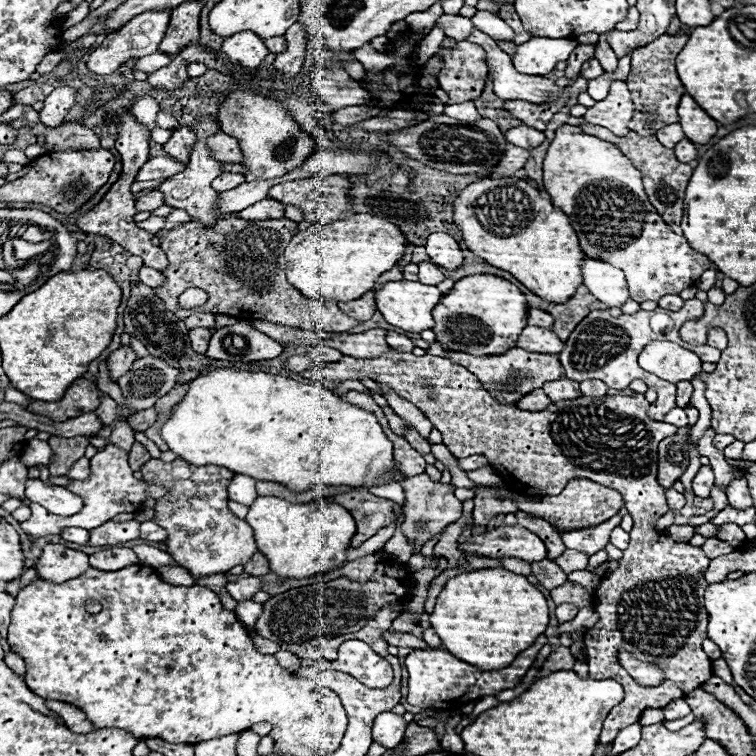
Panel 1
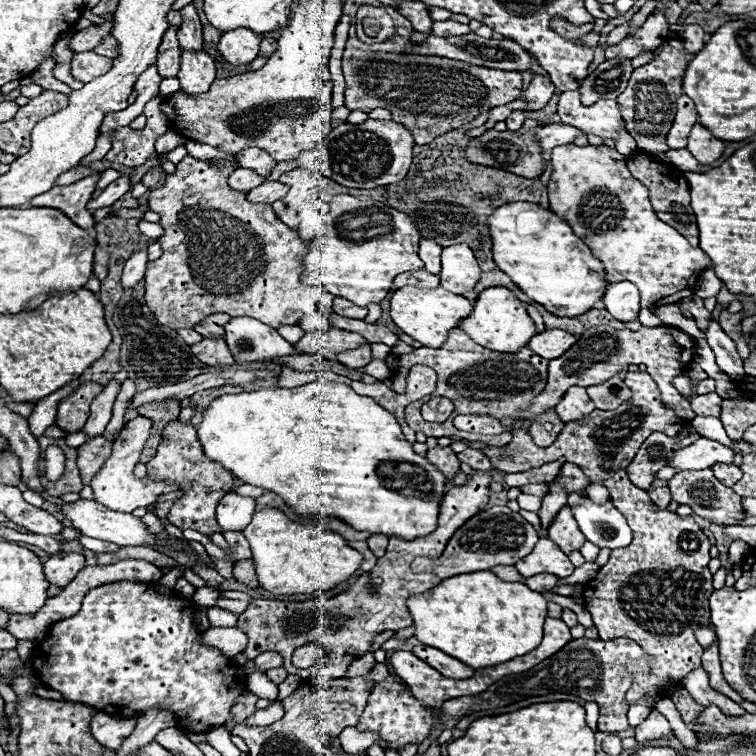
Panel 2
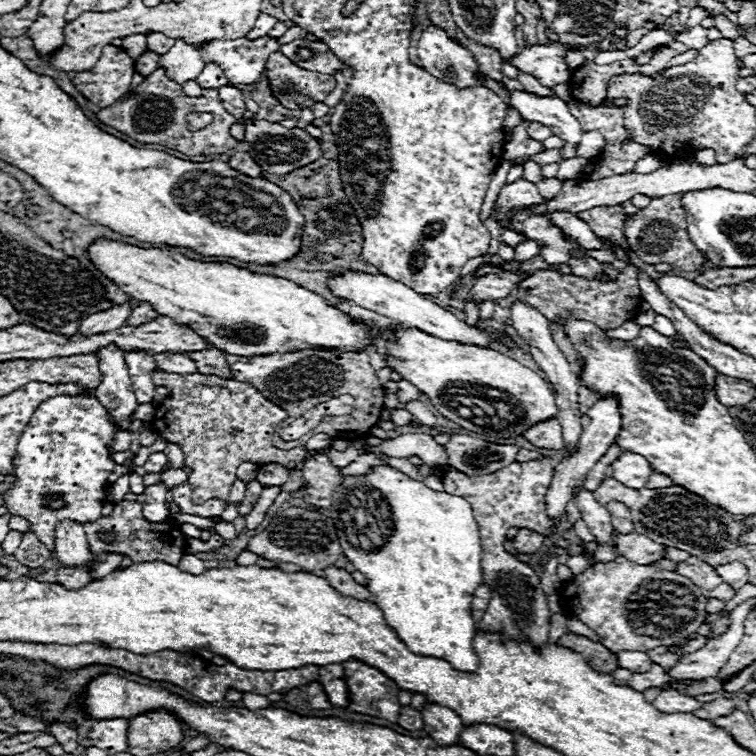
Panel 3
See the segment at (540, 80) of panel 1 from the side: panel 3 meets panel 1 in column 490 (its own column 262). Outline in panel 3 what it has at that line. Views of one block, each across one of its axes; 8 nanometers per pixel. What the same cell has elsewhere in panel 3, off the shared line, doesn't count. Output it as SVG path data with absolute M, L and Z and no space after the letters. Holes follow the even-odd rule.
M274 38L216 40L200 50L204 62L218 62L230 84L260 84L266 60L280 46Z

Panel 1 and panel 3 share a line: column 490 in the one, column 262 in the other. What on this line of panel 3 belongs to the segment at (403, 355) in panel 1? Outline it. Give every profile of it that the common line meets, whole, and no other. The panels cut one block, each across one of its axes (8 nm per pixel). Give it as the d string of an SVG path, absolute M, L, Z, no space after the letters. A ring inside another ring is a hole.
M164 370L152 372L152 382L156 386L166 386L170 392L156 406L152 426L166 442L182 448L186 466L190 468L188 484L194 492L194 504L204 504L210 498L226 500L230 486L236 482L236 468L246 460L252 460L258 466L276 462L288 470L304 462L306 448L280 450L272 444L276 426L286 420L288 414L258 394L250 384L198 372L182 376Z

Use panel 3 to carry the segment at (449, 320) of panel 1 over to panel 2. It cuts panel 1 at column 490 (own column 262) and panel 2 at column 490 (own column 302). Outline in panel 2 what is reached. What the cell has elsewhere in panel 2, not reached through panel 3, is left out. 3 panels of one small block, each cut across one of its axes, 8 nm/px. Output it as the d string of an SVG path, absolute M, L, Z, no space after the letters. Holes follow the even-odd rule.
M502 286L486 288L478 296L472 314L460 322L460 328L476 344L490 348L490 350L496 350L496 352L508 352L508 354L522 350L528 344L528 340L536 334L536 324L526 314L526 304L520 302L514 292L510 292L508 288L502 288Z

